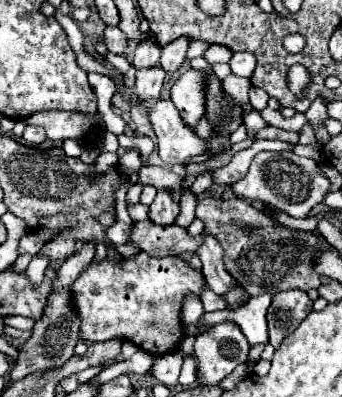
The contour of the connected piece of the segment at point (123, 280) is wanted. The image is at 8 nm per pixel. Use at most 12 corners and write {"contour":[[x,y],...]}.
{"contour":[[180,257],[92,261],[72,283],[80,339],[180,351]]}

